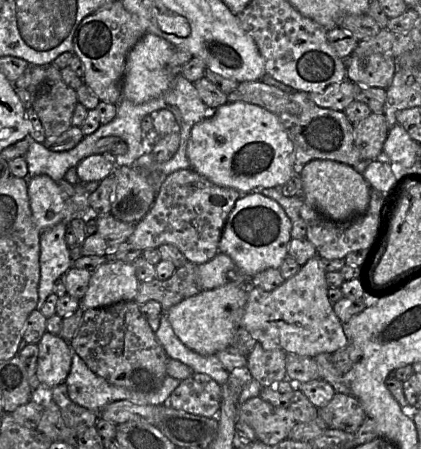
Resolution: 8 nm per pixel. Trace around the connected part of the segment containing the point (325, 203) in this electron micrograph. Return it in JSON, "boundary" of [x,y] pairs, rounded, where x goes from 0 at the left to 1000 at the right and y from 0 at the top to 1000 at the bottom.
{"boundary":[[[751,354],[720,372],[713,396],[722,450],[789,492],[827,492],[865,474],[874,463],[881,416],[860,388],[836,370],[789,356]]]}

